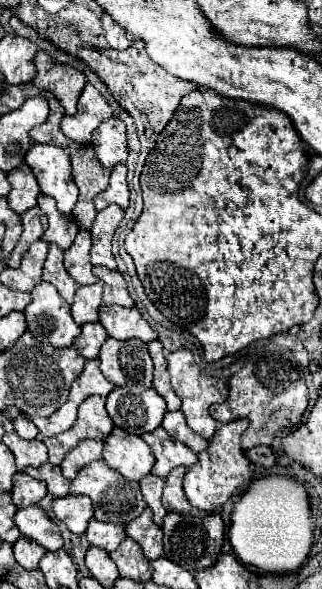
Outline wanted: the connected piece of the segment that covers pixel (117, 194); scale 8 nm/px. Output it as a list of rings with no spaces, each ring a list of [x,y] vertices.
[[[115,165],[115,169],[111,171],[109,187],[95,197],[97,211],[103,211],[111,203],[121,205],[123,209],[129,205],[129,187],[127,187],[125,175],[127,175],[127,167],[125,165]]]

